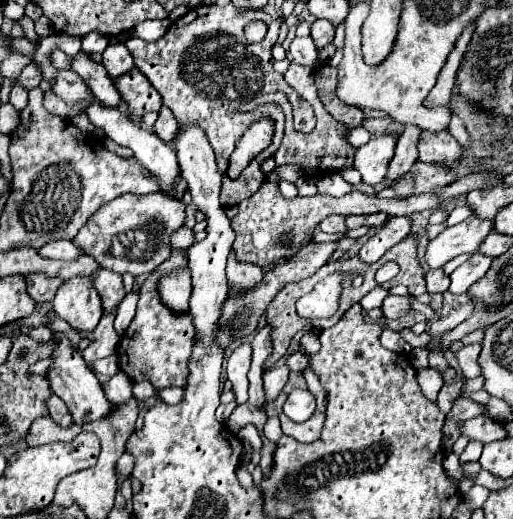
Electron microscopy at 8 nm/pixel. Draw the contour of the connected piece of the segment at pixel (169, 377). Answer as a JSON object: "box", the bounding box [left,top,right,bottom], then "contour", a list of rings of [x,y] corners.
{"box":[119,251,197,389],"contour":[[[173,251],[171,257],[161,263],[141,285],[141,297],[139,297],[139,305],[137,305],[137,313],[131,321],[131,325],[127,327],[125,335],[119,341],[119,367],[121,371],[133,379],[133,381],[141,381],[147,379],[151,381],[157,389],[163,387],[183,387],[185,379],[189,377],[189,359],[193,353],[193,343],[195,343],[195,335],[197,329],[193,327],[193,315],[189,311],[183,313],[175,313],[171,311],[159,295],[159,279],[169,275],[173,269],[185,269],[187,267],[187,253],[185,251]]]}

